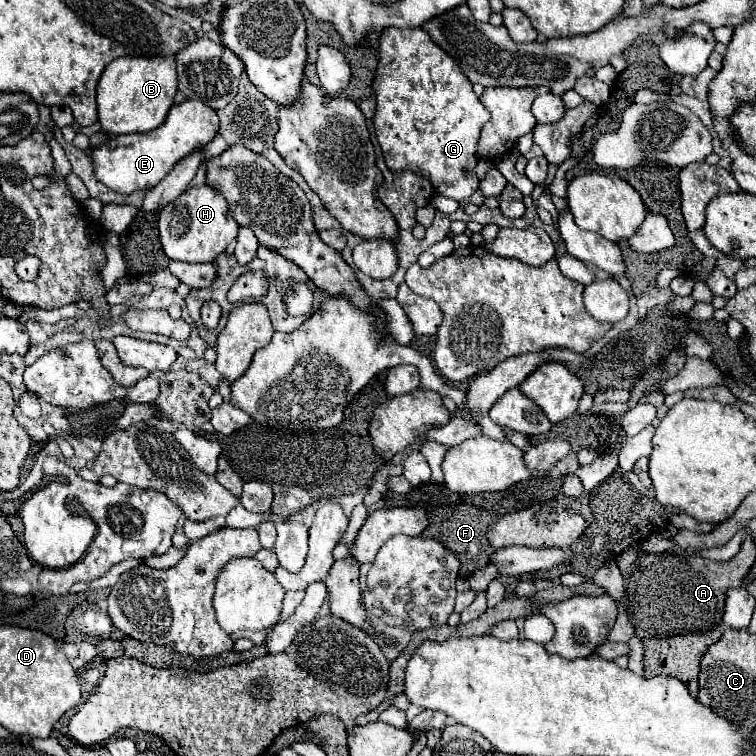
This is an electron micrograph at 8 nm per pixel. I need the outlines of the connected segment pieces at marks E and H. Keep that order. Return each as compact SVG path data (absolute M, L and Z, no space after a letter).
M184 100L180 104L174 104L158 130L150 130L148 134L114 136L108 140L108 144L96 148L92 152L96 178L108 188L122 194L132 194L134 190L148 190L164 180L166 174L182 158L186 158L186 154L192 154L194 150L200 150L202 146L212 142L212 138L218 136L218 128L218 114L204 102Z
M208 184L192 186L184 194L180 194L174 202L166 204L158 214L158 230L162 250L170 260L180 260L188 264L214 262L218 254L226 250L226 246L236 238L238 222L228 214L226 198L218 194L218 190Z

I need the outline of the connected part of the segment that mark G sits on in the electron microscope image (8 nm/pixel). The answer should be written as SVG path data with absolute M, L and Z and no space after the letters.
M386 28L378 40L378 68L374 78L376 114L373 123L376 138L380 142L386 166L392 172L410 170L424 178L430 178L440 195L454 198L456 202L466 202L478 190L478 178L474 176L476 144L482 126L488 122L490 114L482 102L472 92L470 80L458 68L454 58L450 58L422 28Z

